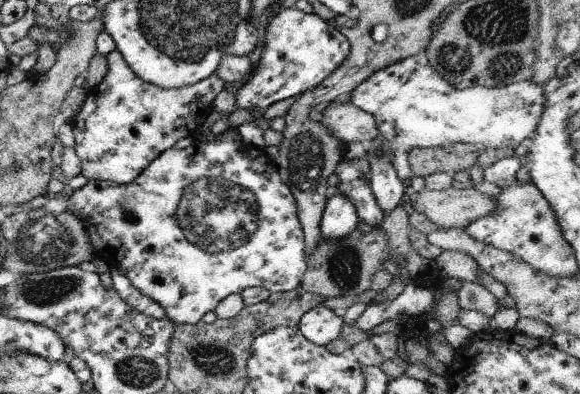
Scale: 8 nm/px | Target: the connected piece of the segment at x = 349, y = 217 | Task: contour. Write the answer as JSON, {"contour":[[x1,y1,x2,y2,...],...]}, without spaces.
{"contour":[[337,189,331,190,322,212,319,230,322,239,342,239,352,234,358,225,354,205]]}

